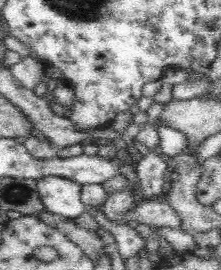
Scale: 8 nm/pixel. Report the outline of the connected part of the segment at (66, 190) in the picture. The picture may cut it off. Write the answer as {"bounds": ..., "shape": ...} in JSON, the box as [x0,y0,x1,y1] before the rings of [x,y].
{"bounds":[35,176,87,219],"shape":[[[50,176],[36,179],[35,192],[44,209],[58,217],[75,219],[87,212],[80,200],[81,185],[66,178]]]}

